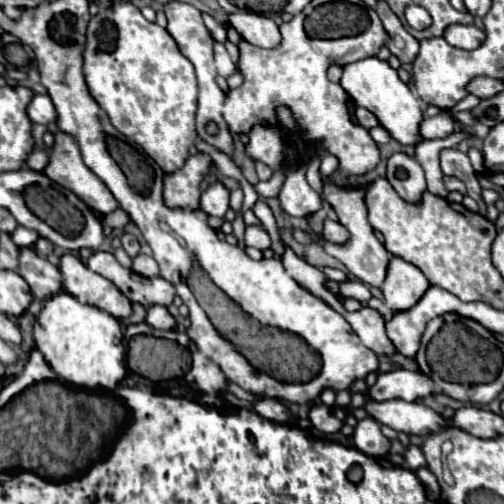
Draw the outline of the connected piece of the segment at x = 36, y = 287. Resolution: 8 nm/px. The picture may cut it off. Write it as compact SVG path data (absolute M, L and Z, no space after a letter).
M20 247L18 271L30 285L34 298L46 301L50 295L62 291L62 277L58 267L40 257L34 247Z

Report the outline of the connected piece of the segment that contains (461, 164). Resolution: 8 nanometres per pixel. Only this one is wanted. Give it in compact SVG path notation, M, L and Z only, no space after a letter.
M442 149L440 165L442 165L442 173L444 175L454 175L460 181L464 181L464 185L468 189L468 195L480 205L480 213L484 213L486 205L484 205L484 201L480 197L482 189L478 185L478 179L476 179L476 173L472 169L472 163L470 163L468 155L458 151L458 149Z

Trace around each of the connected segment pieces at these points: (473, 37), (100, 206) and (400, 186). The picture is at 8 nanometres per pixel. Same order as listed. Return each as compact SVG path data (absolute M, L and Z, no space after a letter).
M450 25L444 31L444 39L458 49L476 49L482 45L486 33L476 25Z
M56 133L54 135L56 141L54 141L54 147L52 147L52 153L50 153L50 163L48 167L44 169L44 173L58 185L74 191L92 211L96 211L98 215L108 215L112 213L114 209L118 209L118 201L114 199L114 195L108 191L108 187L84 165L82 161L82 155L80 155L80 149L78 149L78 143L66 135L66 133Z
M394 153L388 159L388 181L396 189L396 193L408 201L420 201L420 195L426 191L426 179L422 165L408 153Z

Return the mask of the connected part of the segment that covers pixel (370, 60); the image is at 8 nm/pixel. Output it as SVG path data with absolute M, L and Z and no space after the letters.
M364 57L360 61L348 63L344 67L344 75L340 79L340 85L344 87L344 91L352 97L352 101L358 107L364 107L368 111L372 111L380 125L402 145L416 145L422 141L420 133L418 133L418 125L422 121L422 111L420 111L420 103L418 99L412 95L410 87L398 77L396 69L390 67L388 61L380 61L378 57Z

